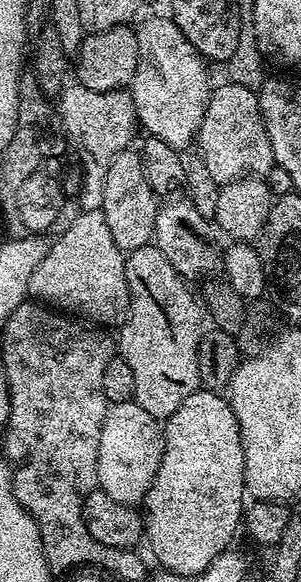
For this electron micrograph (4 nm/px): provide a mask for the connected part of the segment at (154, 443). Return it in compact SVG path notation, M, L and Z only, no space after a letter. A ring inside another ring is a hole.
M134 400L131 402L111 403L102 420L102 434L98 436L98 486L106 492L106 496L118 500L118 504L139 507L152 487L154 476L158 472L158 464L164 451L164 436L161 423L146 408L142 408Z

